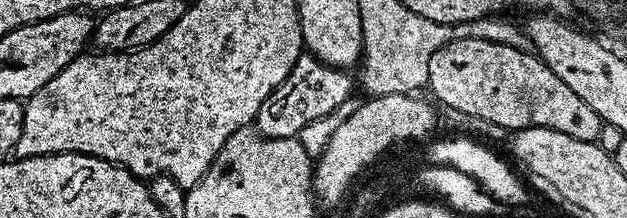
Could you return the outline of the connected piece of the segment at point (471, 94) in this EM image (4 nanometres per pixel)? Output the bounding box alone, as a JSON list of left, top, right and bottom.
[427,38,602,142]

